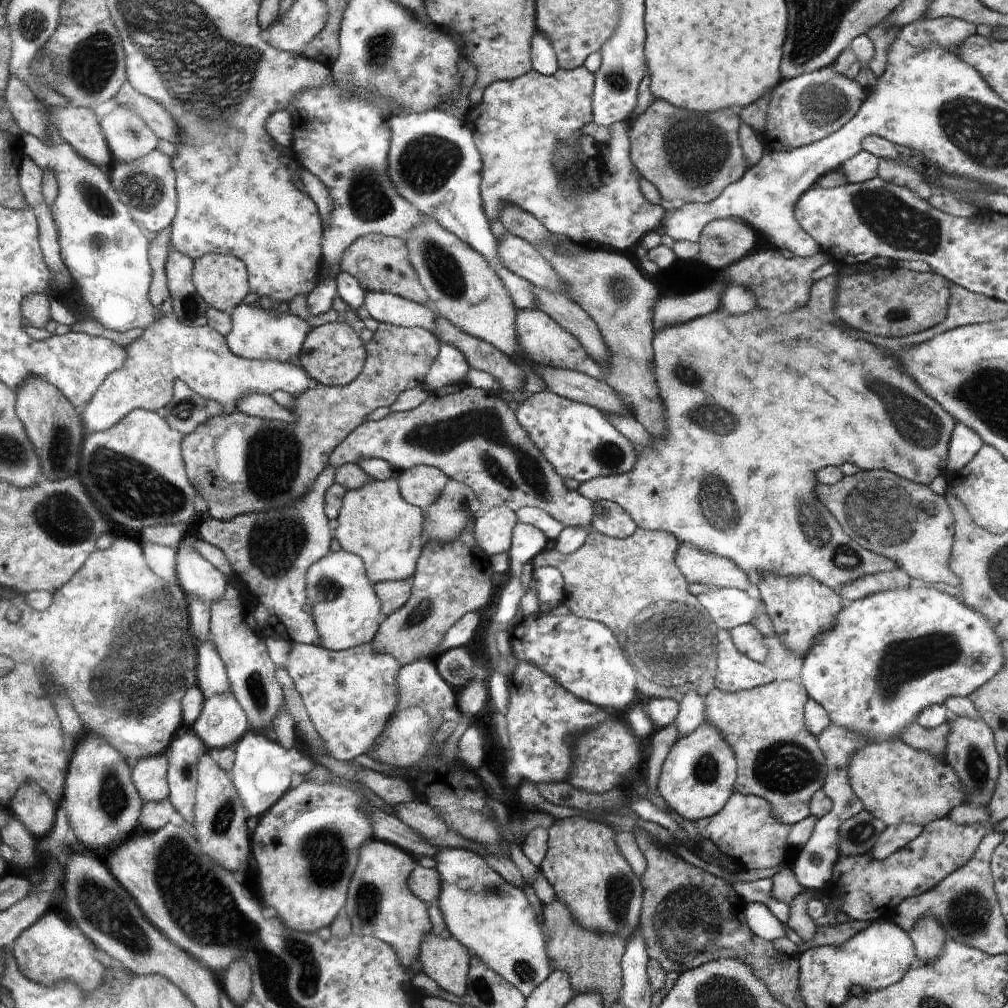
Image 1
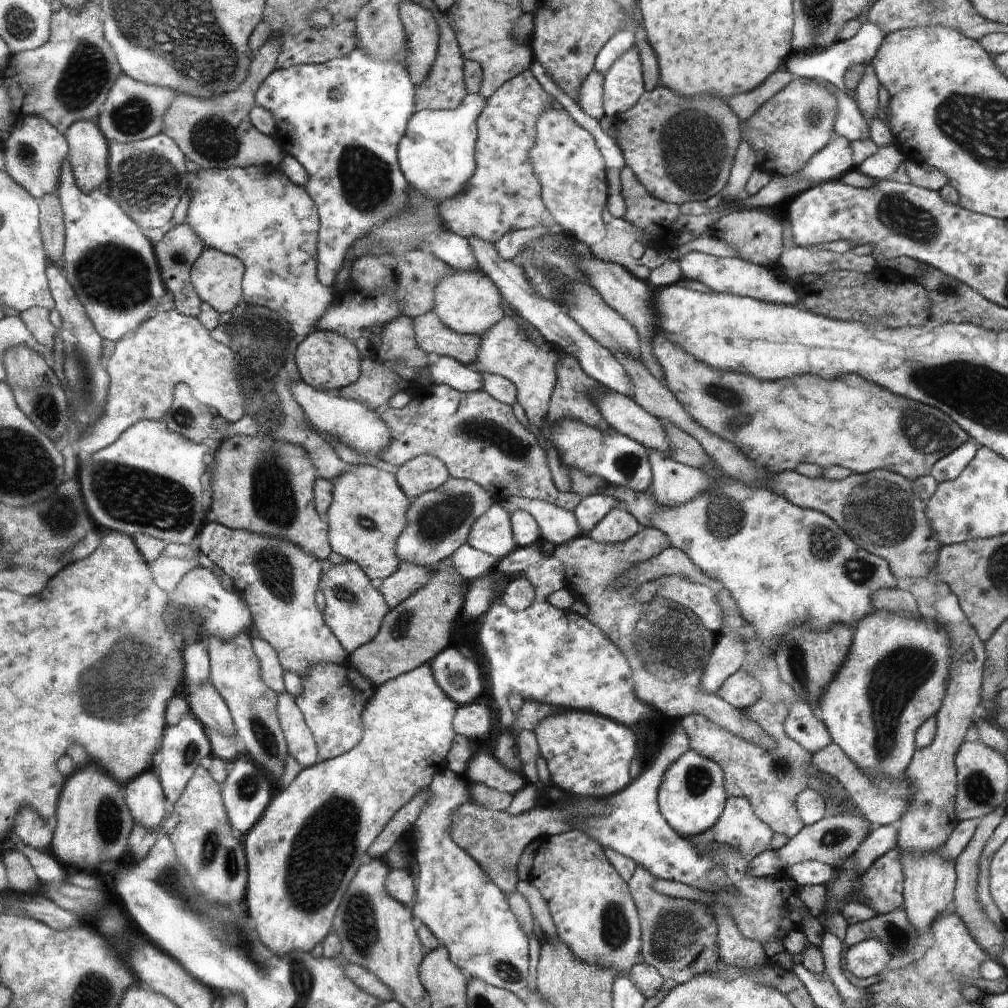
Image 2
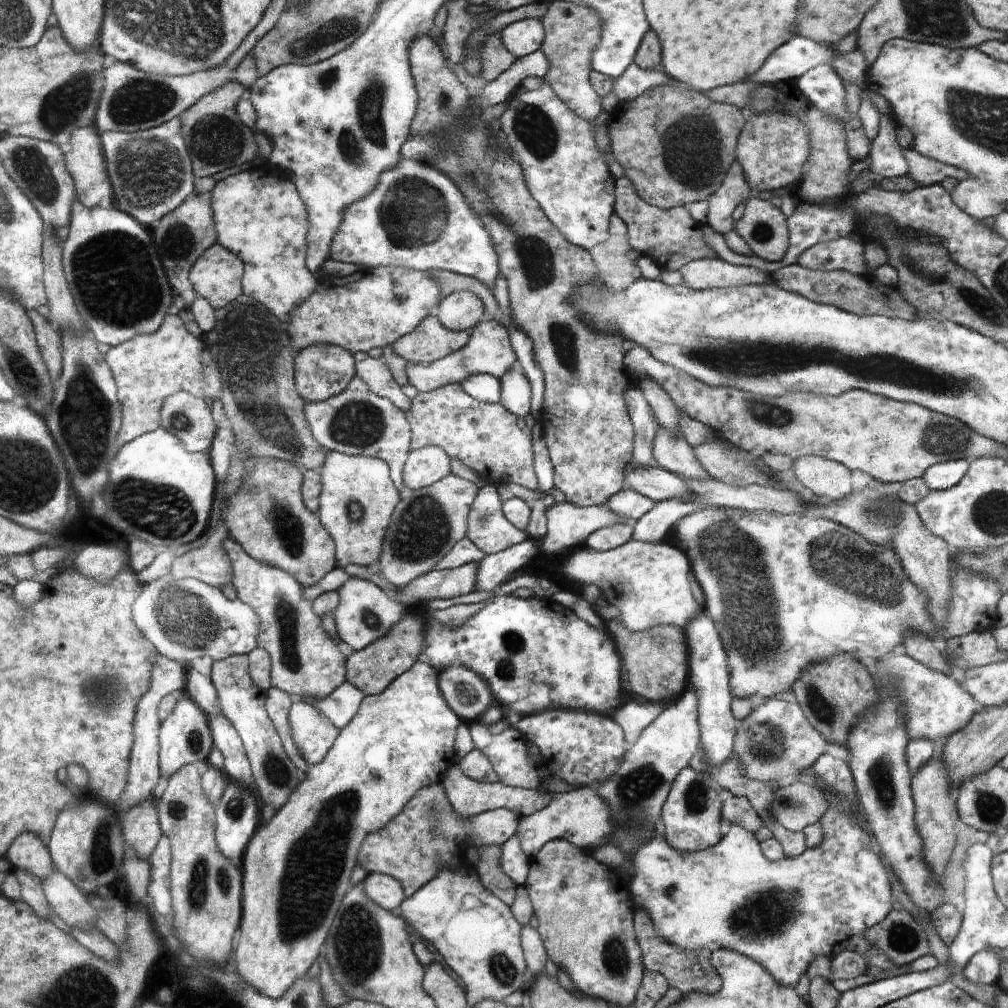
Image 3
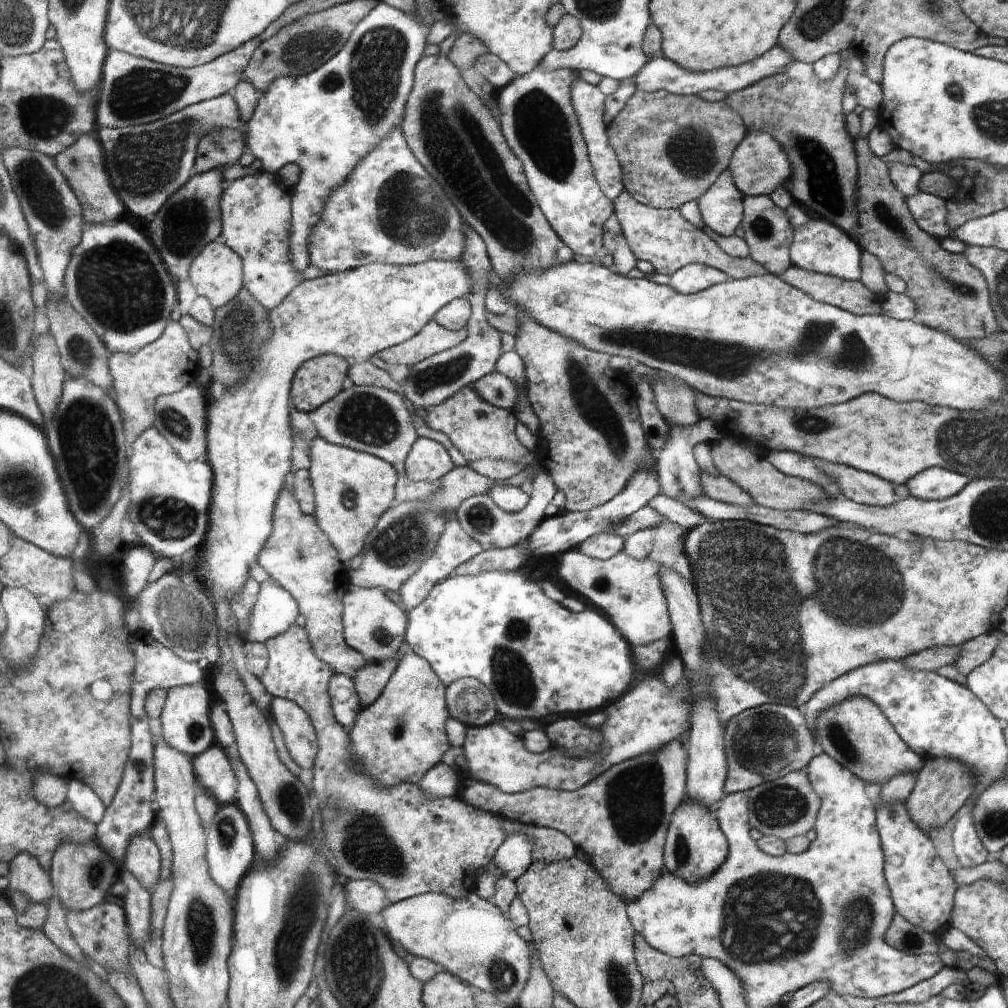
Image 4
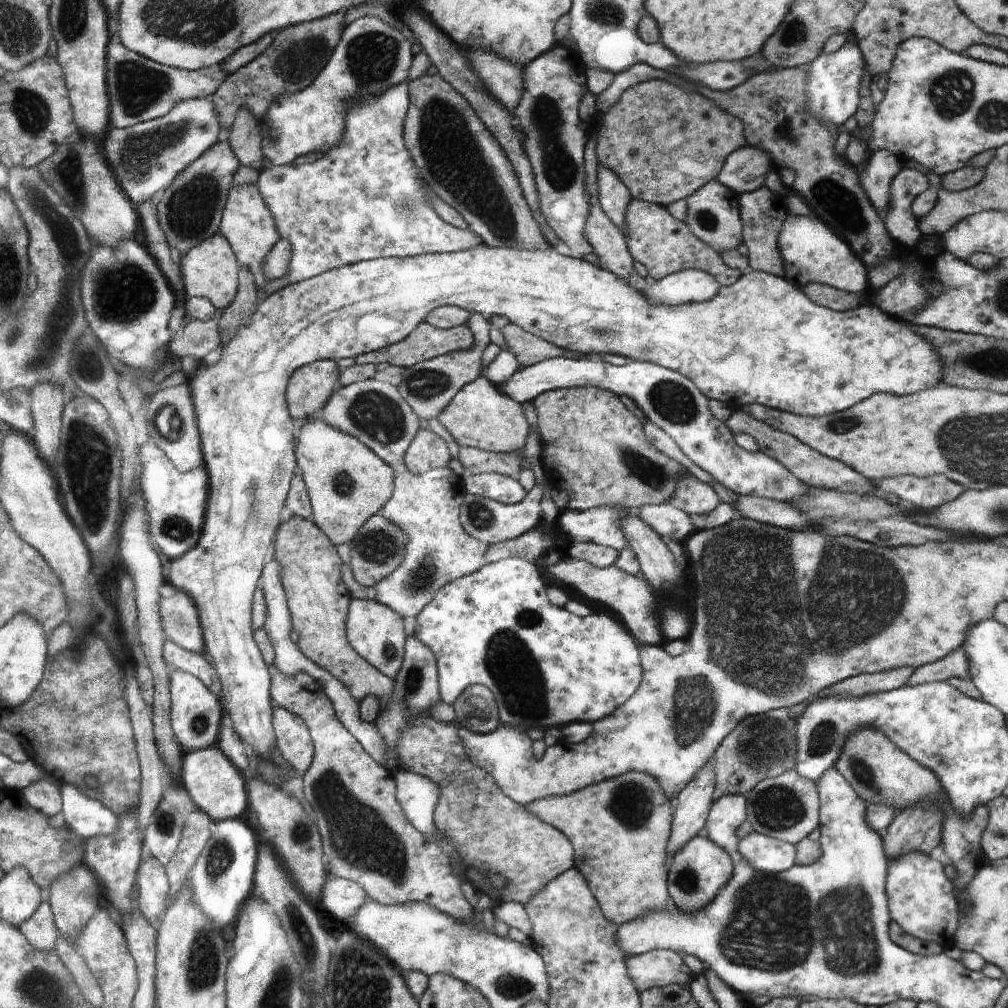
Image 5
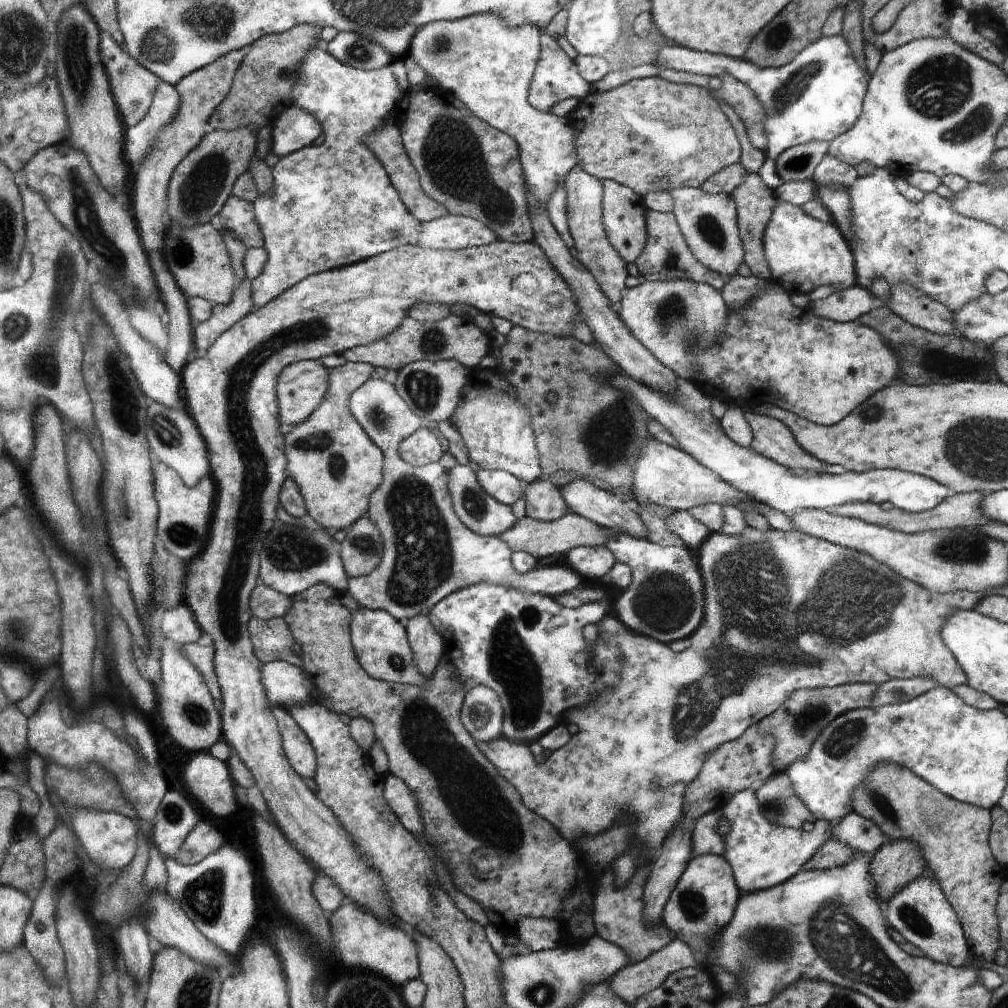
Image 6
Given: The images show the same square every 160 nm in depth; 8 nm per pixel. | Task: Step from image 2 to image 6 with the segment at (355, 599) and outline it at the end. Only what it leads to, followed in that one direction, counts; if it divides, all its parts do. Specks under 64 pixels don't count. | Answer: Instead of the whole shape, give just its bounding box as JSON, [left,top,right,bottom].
[352,606,427,687]

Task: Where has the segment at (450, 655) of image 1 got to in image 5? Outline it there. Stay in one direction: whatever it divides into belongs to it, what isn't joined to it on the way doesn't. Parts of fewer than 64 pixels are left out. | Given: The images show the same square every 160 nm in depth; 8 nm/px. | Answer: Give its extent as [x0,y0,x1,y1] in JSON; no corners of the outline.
[453,683,502,734]

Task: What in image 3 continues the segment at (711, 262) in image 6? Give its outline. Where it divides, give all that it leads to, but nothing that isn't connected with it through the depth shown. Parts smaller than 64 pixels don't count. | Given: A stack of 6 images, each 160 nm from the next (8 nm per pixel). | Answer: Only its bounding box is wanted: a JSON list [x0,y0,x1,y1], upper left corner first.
[707,161,752,235]

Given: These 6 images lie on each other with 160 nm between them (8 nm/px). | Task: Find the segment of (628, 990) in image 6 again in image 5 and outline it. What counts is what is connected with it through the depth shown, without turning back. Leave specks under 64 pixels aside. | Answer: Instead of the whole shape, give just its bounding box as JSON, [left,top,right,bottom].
[625,949,696,993]

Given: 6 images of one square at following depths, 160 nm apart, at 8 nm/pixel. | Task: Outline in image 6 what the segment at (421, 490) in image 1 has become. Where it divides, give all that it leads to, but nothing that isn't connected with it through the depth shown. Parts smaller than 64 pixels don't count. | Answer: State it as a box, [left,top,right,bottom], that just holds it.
[399,426,444,467]

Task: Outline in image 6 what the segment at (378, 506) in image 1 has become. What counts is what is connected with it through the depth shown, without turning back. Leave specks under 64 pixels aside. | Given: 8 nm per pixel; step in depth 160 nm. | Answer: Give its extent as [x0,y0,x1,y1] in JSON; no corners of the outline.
[285,363,384,532]

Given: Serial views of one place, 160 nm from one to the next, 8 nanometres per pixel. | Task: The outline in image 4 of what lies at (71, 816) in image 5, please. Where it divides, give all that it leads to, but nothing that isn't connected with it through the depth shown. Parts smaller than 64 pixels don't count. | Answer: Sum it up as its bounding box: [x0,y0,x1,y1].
[69,779,108,826]

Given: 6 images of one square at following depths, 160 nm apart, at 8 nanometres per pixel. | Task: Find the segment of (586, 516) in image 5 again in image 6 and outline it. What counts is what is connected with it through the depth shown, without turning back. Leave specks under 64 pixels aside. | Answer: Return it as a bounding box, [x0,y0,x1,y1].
[605,533,704,644]

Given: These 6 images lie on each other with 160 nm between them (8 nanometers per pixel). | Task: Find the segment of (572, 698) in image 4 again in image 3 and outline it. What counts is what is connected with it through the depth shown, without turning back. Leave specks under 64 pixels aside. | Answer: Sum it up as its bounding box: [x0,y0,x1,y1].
[421,594,622,717]

